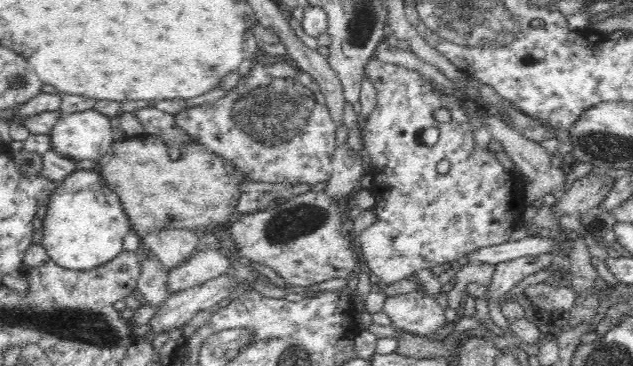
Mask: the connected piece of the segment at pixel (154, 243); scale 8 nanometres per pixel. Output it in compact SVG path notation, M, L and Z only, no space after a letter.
M161 228L159 232L147 232L140 244L147 245L155 256L170 270L183 264L199 246L199 234L186 228Z

